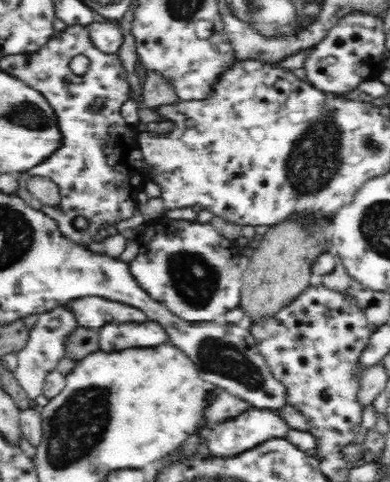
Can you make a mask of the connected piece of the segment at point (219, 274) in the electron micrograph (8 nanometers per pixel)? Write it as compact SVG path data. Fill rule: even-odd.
M161 216L145 223L147 235L143 236L139 254L129 262L129 270L135 282L153 298L163 302L173 314L183 320L193 322L223 322L227 311L238 307L241 293L241 274L249 266L247 256L239 254L232 239L219 234L211 223L199 223L197 220L175 220Z

